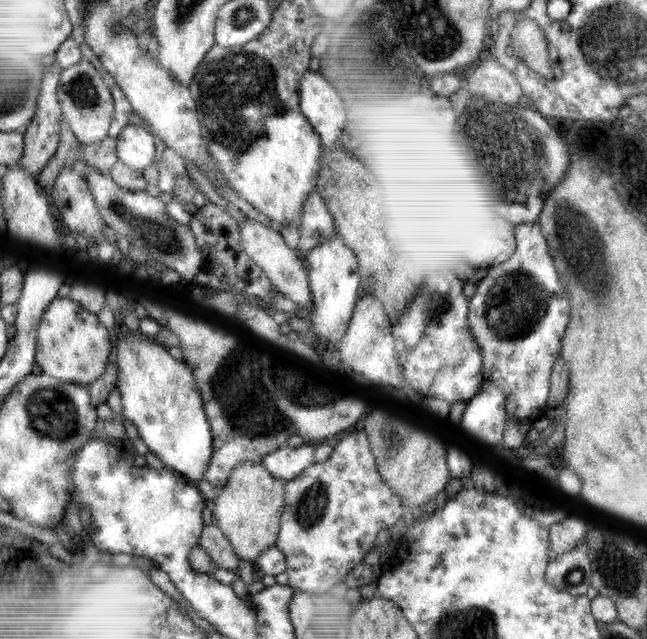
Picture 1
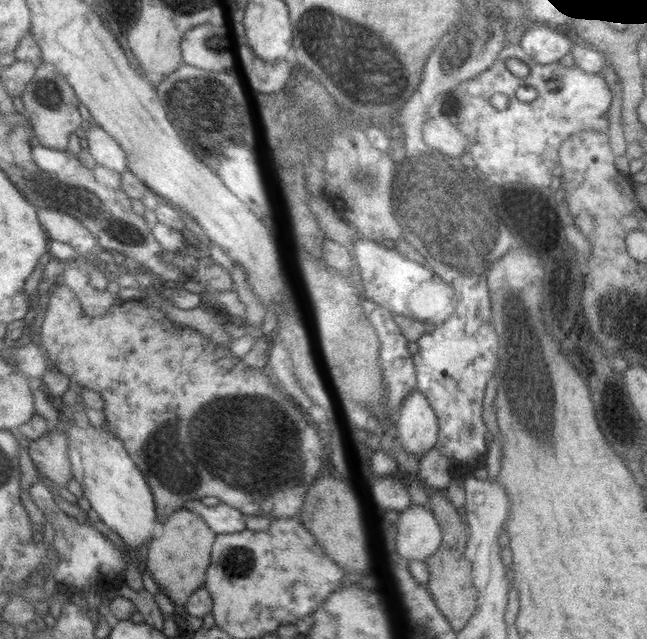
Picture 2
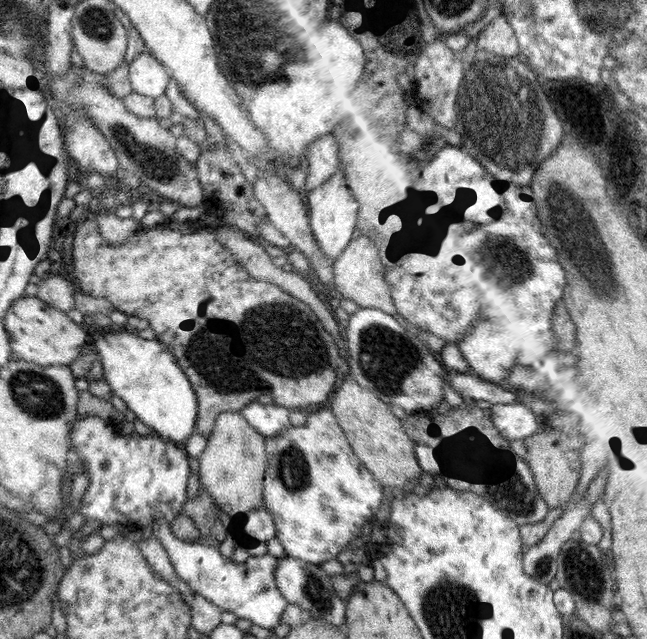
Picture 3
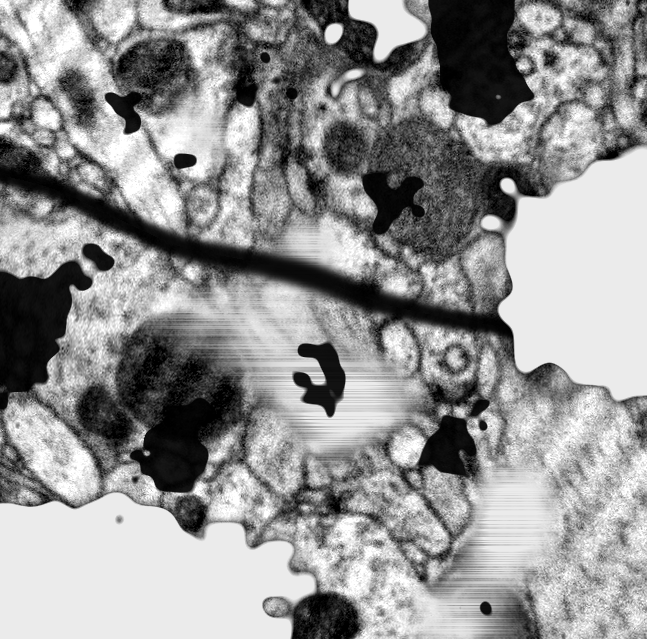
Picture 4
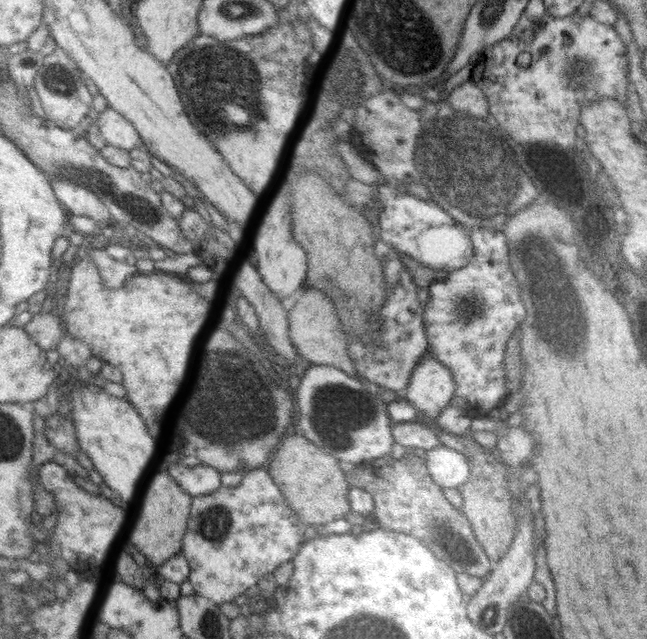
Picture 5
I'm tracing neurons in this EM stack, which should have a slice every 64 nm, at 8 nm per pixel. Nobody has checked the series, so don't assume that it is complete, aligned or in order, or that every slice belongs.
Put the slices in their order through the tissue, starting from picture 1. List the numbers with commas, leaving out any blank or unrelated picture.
1, 3, 5, 2, 4

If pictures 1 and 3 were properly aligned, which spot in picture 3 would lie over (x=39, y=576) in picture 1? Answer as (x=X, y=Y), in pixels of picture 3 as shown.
(x=27, y=547)

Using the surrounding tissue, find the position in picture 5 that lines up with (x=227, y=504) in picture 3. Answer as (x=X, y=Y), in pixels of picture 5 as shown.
(x=146, y=552)

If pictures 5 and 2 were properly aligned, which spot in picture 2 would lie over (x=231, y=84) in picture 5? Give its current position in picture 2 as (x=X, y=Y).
(x=221, y=119)

